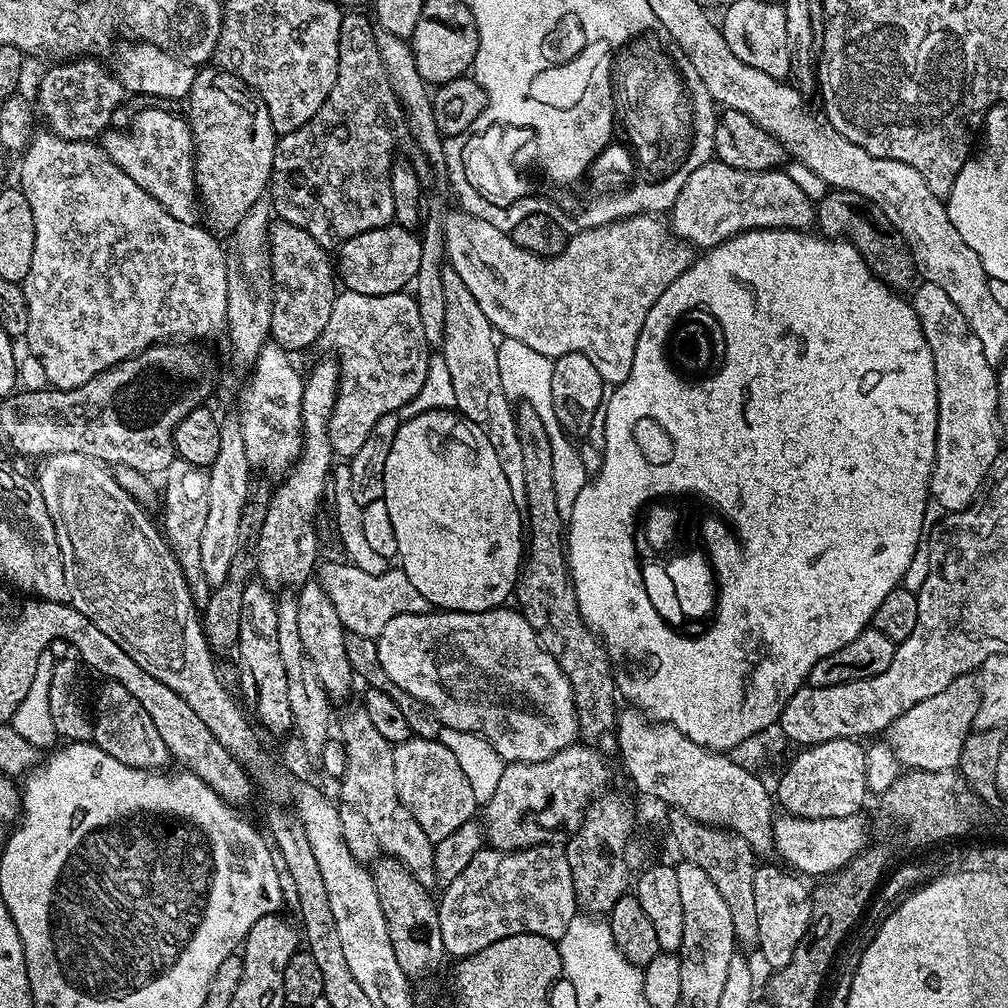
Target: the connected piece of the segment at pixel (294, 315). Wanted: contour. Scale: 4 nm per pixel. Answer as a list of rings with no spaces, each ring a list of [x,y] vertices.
[[[275,221],[269,230],[274,298],[270,333],[288,350],[300,350],[321,339],[330,311],[338,300],[338,284],[333,259],[305,228]]]

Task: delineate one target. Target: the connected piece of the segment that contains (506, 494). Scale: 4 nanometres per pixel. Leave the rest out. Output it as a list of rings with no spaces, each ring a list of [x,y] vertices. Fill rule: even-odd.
[[[451,407],[426,408],[412,415],[416,416],[405,419],[398,434],[394,434],[394,446],[390,446],[384,475],[383,500],[386,502],[386,511],[390,514],[390,523],[394,525],[394,538],[398,538],[398,567],[404,571],[406,578],[410,578],[418,594],[422,594],[422,598],[426,598],[433,609],[445,612],[485,612],[507,605],[513,595],[516,577],[520,574],[520,566],[524,559],[526,524],[522,519],[521,505],[516,504],[514,494],[510,494],[510,482],[506,482],[506,473],[502,471],[498,462],[498,454],[494,454],[494,446],[490,446],[486,434],[482,434],[482,426],[470,422]]]

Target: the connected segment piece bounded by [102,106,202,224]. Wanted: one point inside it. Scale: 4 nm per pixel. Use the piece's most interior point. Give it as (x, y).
(157, 150)

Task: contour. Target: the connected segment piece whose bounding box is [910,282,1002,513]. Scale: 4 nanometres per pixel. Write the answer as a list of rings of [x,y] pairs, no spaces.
[[[920,282],[915,285],[912,294],[910,303],[918,314],[918,322],[930,346],[930,354],[934,354],[934,374],[938,382],[938,434],[930,478],[930,496],[945,513],[961,512],[971,506],[973,500],[981,495],[988,478],[988,471],[992,469],[997,456],[1002,451],[1002,445],[1000,445],[1002,432],[998,427],[1000,419],[998,418],[997,369],[990,362],[986,362],[982,343],[978,342],[978,337],[971,332],[966,318],[941,287]]]

